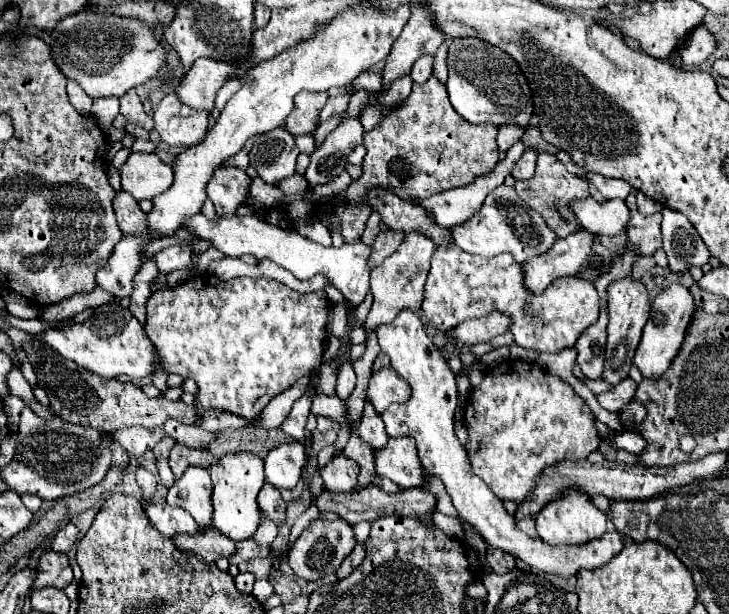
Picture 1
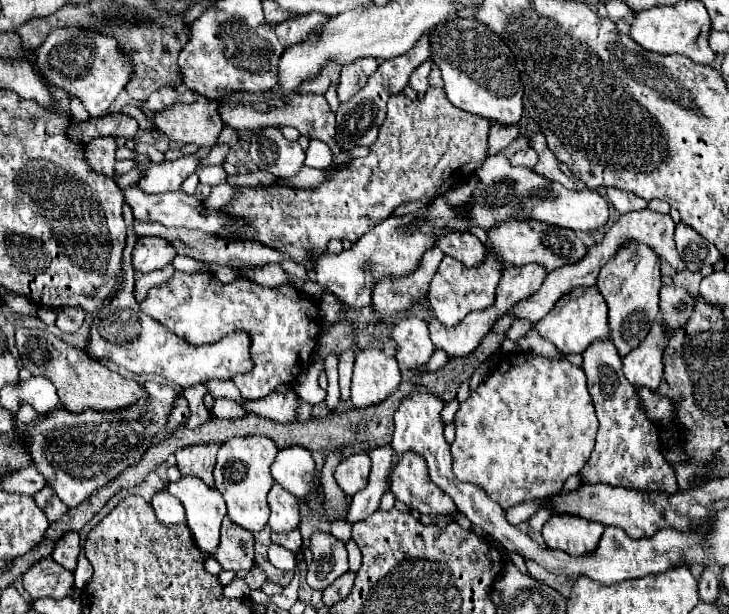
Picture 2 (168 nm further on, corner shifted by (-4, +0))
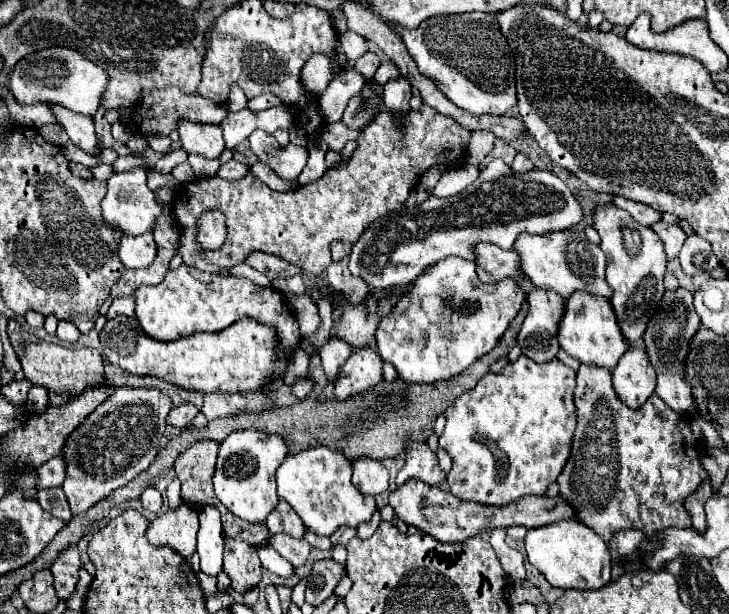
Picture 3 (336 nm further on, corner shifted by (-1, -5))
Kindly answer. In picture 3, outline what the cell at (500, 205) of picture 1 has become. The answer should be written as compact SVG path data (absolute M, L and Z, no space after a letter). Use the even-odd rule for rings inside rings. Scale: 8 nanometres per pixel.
M559 231L559 233L545 233L545 235L529 235L523 233L517 243L515 251L521 257L523 273L539 287L549 287L557 291L561 297L569 297L575 291L587 291L591 295L611 297L611 289L605 281L605 253L599 245L591 243L581 231Z

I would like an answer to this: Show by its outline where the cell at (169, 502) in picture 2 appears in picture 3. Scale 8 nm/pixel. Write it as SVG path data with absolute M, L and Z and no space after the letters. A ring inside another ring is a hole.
M147 487L147 489L141 493L139 501L141 501L141 505L143 505L147 511L151 511L151 513L159 513L159 509L161 509L161 505L163 505L163 497L161 497L161 493L159 493L155 487Z

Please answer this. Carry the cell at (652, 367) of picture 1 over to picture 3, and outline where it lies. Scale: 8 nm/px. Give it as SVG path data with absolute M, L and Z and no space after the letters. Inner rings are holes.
M631 347L613 369L613 389L619 399L639 409L655 391L655 369L647 361L643 347Z

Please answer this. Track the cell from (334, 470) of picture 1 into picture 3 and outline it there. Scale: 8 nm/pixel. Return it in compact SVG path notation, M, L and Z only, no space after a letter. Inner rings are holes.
M357 459L353 463L353 483L365 495L379 495L389 489L389 471L375 459Z

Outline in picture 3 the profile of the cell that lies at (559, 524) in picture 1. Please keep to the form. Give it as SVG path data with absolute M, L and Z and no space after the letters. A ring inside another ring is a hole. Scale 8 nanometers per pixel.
M575 519L529 529L525 549L529 563L537 567L553 587L587 591L611 583L611 555L607 553L605 541L593 529Z

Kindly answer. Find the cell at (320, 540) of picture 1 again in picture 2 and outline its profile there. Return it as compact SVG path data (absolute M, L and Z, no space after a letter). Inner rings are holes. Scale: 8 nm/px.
M314 532L310 536L312 562L306 572L306 582L314 590L324 590L338 576L348 572L346 544L330 532Z

